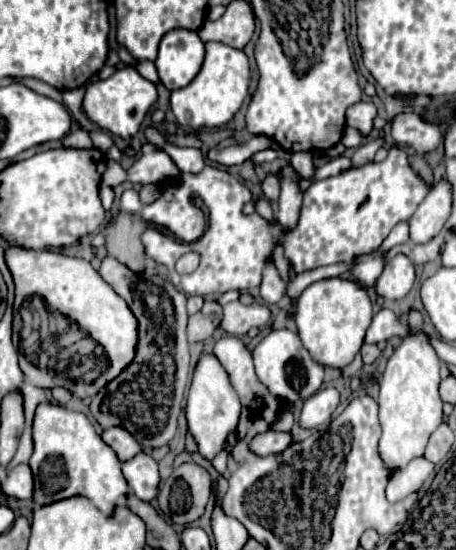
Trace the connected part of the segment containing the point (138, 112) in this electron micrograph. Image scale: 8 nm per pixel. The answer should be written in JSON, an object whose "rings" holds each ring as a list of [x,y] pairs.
{"rings":[[[122,68],[106,80],[88,84],[82,108],[88,114],[88,118],[94,124],[98,124],[102,130],[108,130],[110,134],[128,140],[140,130],[140,124],[144,122],[146,114],[154,108],[156,102],[158,102],[156,86],[152,82],[148,82],[144,76],[140,76],[138,70]]]}

